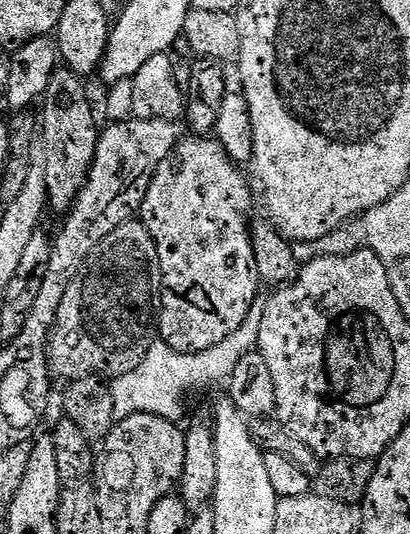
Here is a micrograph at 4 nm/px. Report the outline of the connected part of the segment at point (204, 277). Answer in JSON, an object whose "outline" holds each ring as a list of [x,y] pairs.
{"outline":[[[189,135],[185,141],[178,140],[177,145],[173,149],[173,153],[165,162],[159,166],[156,175],[151,179],[150,189],[147,191],[146,198],[143,199],[141,210],[139,212],[139,221],[154,239],[154,243],[158,247],[158,255],[162,265],[162,281],[165,286],[166,312],[168,317],[159,324],[159,337],[173,345],[175,351],[189,353],[204,351],[207,347],[213,347],[217,343],[221,343],[223,339],[231,335],[240,328],[240,325],[247,319],[248,312],[251,311],[252,304],[258,293],[262,292],[263,282],[261,280],[261,271],[257,267],[255,259],[254,238],[249,238],[249,221],[245,218],[245,212],[253,205],[253,193],[249,190],[249,181],[240,173],[238,163],[229,157],[223,146],[212,136],[196,136]]]}

